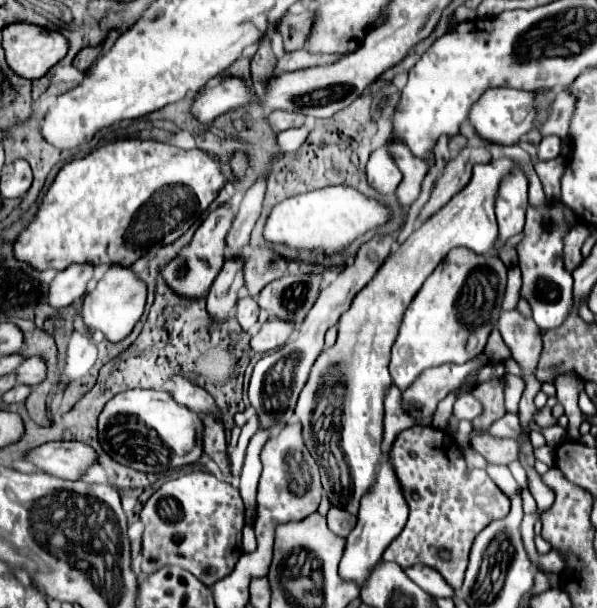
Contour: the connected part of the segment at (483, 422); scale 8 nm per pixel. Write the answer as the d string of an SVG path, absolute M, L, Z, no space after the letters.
M503 377L481 383L471 393L483 403L483 413L477 419L473 419L473 427L487 429L493 421L505 415L505 379Z

